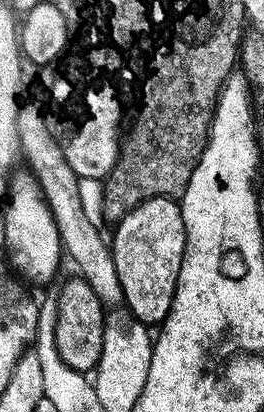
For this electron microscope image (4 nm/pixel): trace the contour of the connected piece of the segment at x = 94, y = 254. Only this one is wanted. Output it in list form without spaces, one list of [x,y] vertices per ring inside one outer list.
[[[31,103],[24,104],[18,113],[18,137],[22,156],[26,157],[33,169],[34,178],[43,189],[50,210],[53,211],[54,222],[57,223],[60,239],[66,256],[80,269],[82,280],[97,291],[104,306],[124,304],[121,279],[117,275],[115,255],[110,244],[103,242],[103,237],[94,226],[94,220],[83,209],[81,201],[80,180],[76,172],[69,166],[66,150],[55,139],[44,113],[40,107]]]

